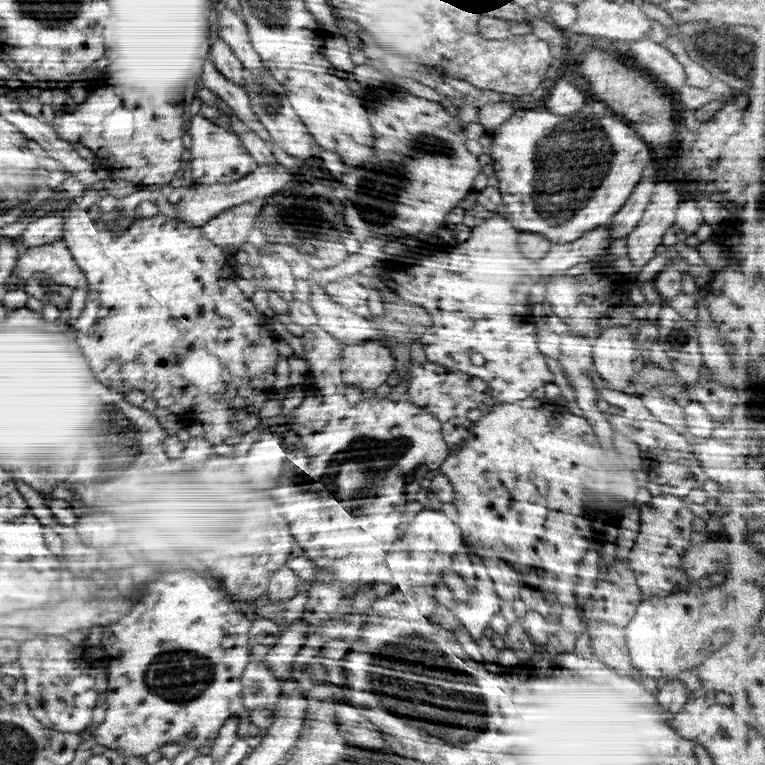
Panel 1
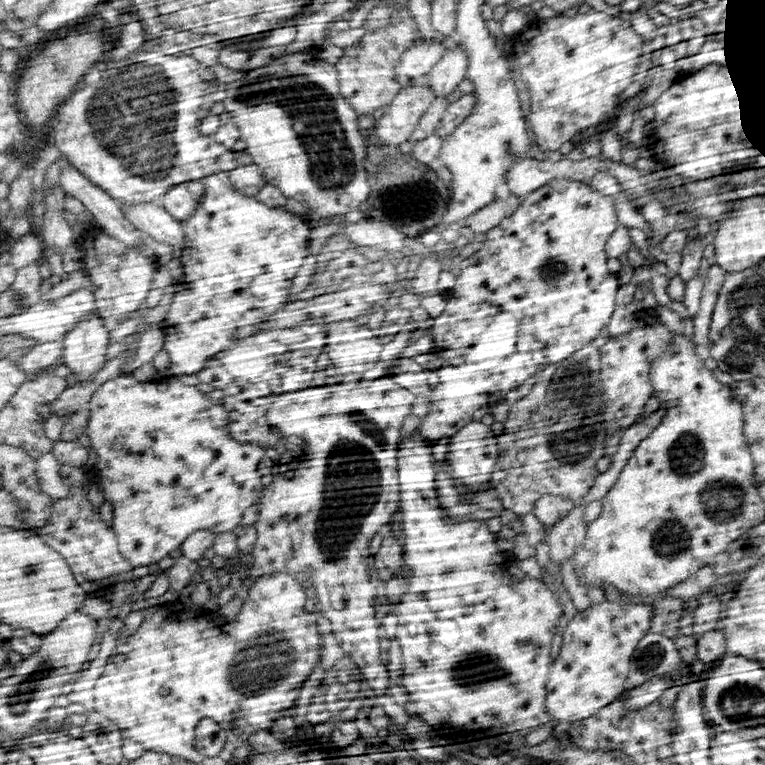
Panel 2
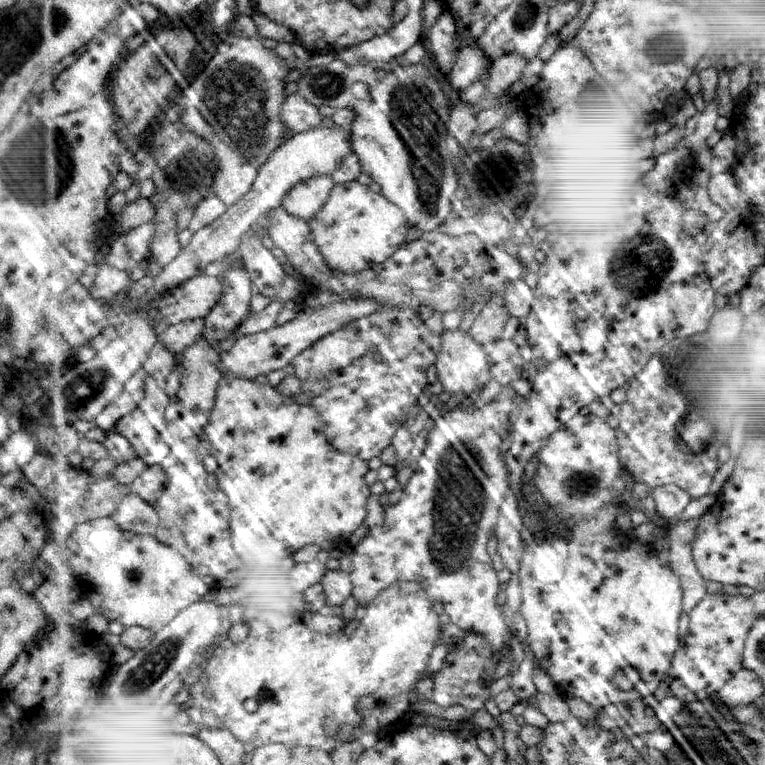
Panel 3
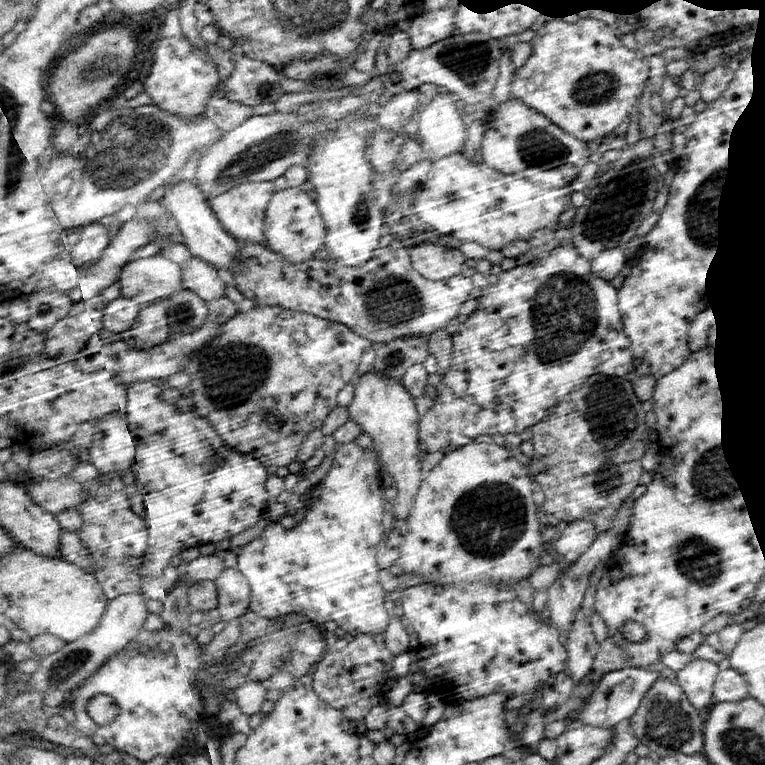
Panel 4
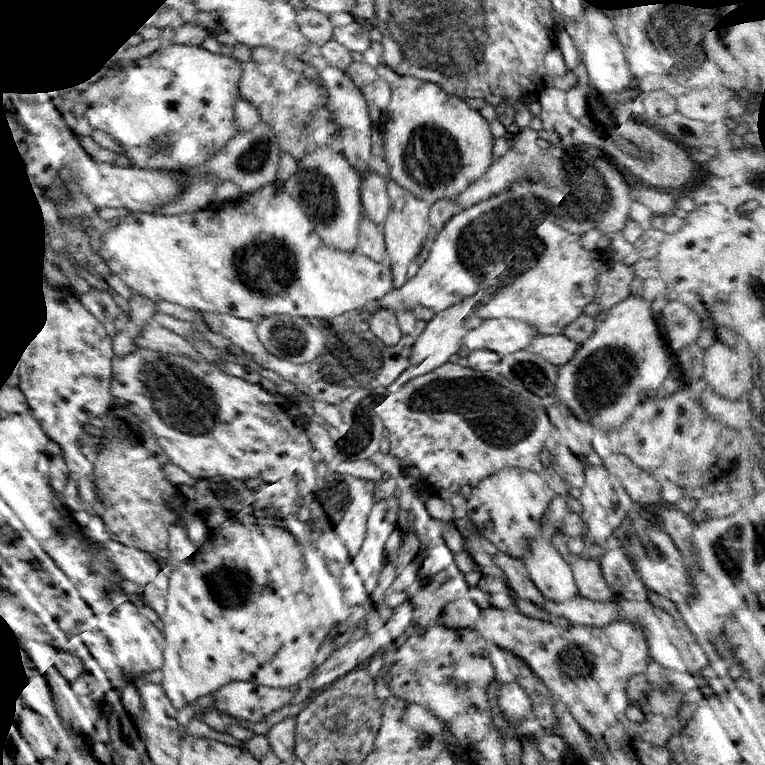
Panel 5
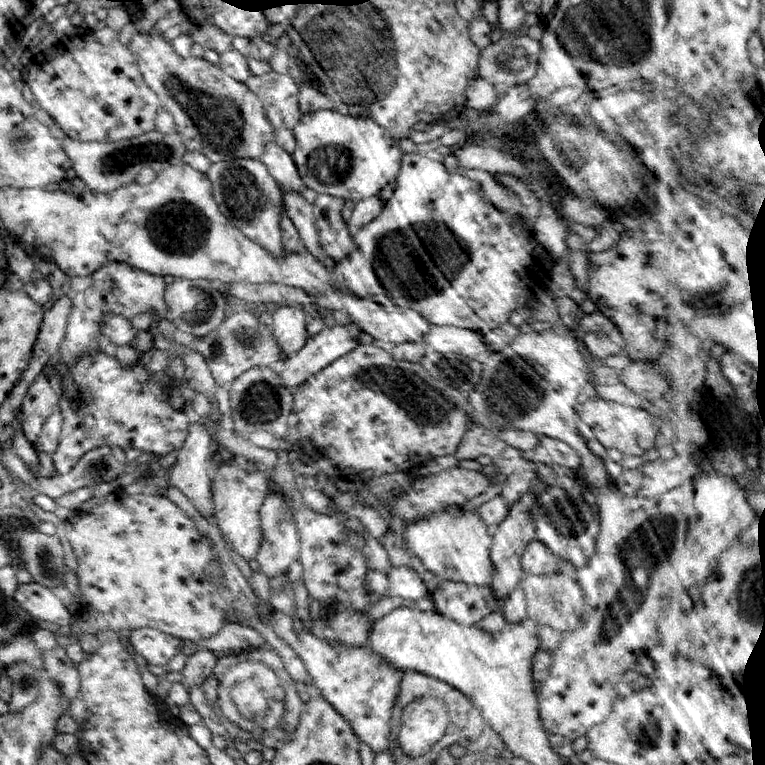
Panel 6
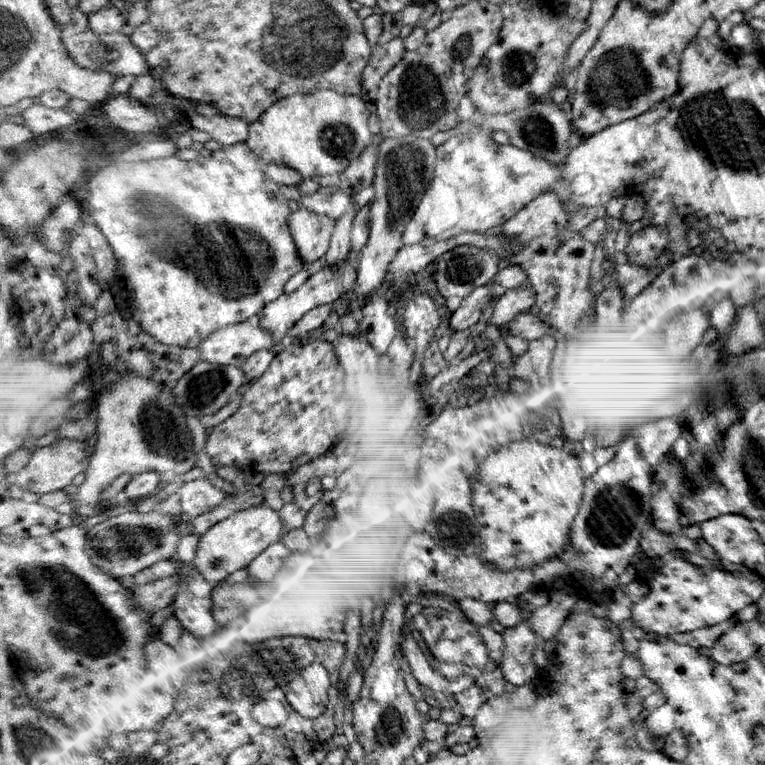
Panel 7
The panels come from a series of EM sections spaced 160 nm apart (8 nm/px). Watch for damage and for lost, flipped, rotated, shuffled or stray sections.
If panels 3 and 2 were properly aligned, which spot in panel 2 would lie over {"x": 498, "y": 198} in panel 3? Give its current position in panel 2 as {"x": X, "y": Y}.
{"x": 408, "y": 217}

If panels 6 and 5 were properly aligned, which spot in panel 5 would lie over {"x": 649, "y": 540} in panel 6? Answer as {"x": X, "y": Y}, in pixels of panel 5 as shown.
{"x": 717, "y": 564}

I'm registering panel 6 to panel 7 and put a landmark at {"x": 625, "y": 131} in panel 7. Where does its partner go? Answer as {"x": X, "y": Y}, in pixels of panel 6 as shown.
{"x": 22, "y": 191}

